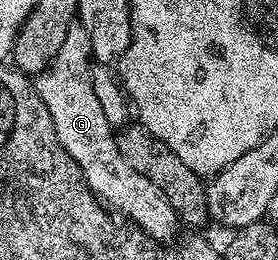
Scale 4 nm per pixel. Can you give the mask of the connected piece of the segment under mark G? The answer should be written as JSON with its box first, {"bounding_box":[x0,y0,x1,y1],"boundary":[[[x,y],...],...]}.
{"bounding_box":[32,21,176,241],"boundary":[[[75,21],[70,24],[60,44],[60,53],[52,57],[52,61],[33,80],[32,86],[52,117],[60,145],[80,169],[82,179],[94,198],[103,208],[127,215],[131,219],[129,222],[151,240],[166,241],[162,239],[173,233],[176,224],[172,205],[156,189],[156,185],[148,181],[148,177],[140,177],[140,173],[136,173],[136,169],[120,157],[115,128],[108,125],[108,117],[104,117],[100,101],[96,101],[96,93],[92,90],[91,66],[92,41],[88,37],[88,29]]]}

